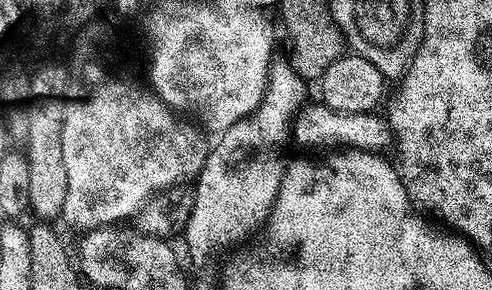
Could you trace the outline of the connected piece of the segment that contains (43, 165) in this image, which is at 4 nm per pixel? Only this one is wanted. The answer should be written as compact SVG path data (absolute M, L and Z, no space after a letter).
M45 100L28 109L30 130L23 145L29 162L32 211L39 212L44 221L60 217L63 198L67 198L67 166L63 162L63 118L65 104L57 100Z

